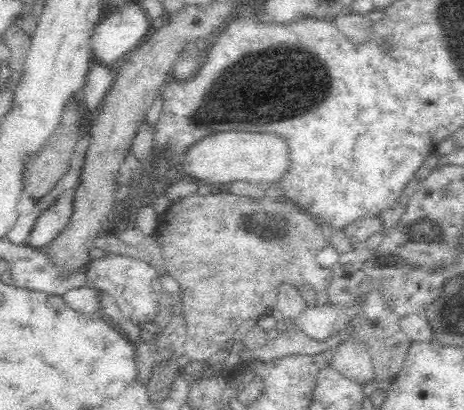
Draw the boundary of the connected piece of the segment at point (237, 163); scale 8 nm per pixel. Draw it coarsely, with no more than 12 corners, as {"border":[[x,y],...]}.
{"border":[[276,132],[202,138],[183,173],[203,182],[282,180],[290,148]]}

